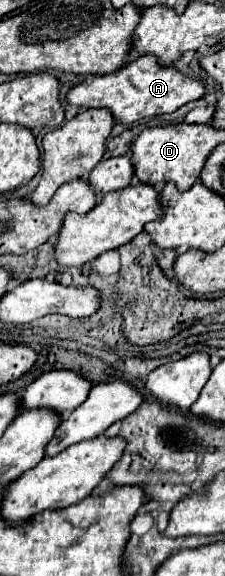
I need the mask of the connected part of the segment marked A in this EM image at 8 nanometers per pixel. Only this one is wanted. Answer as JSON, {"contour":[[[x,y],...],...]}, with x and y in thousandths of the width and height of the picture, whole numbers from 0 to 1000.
{"contour":[[[618,97],[582,104],[564,115],[502,128],[413,132],[298,163],[298,177],[369,188],[484,188],[520,212],[573,215],[600,208],[636,208],[698,198],[760,198],[831,177],[867,177],[911,167],[911,149],[822,128],[804,128],[769,115],[707,115],[689,97]]]}

